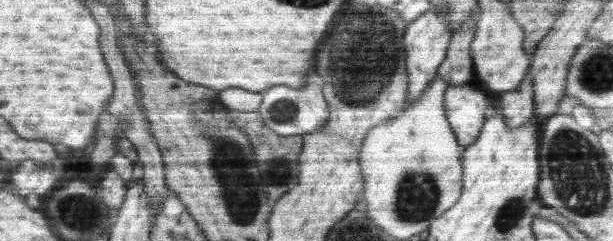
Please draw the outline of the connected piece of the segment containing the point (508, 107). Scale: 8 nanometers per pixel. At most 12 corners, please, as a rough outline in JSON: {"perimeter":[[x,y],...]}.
{"perimeter":[[532,75],[500,95],[502,119],[517,128],[534,120]]}

